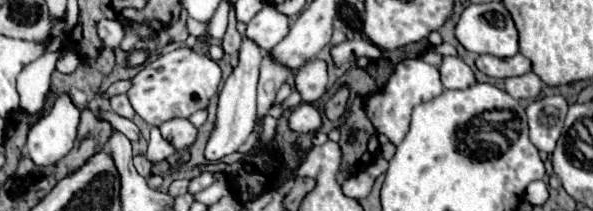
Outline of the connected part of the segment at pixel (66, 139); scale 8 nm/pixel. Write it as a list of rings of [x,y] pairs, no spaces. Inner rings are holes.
[[[59,96],[47,116],[43,116],[27,138],[27,156],[37,166],[51,166],[59,162],[75,144],[79,126],[79,108],[71,104],[69,96]]]

